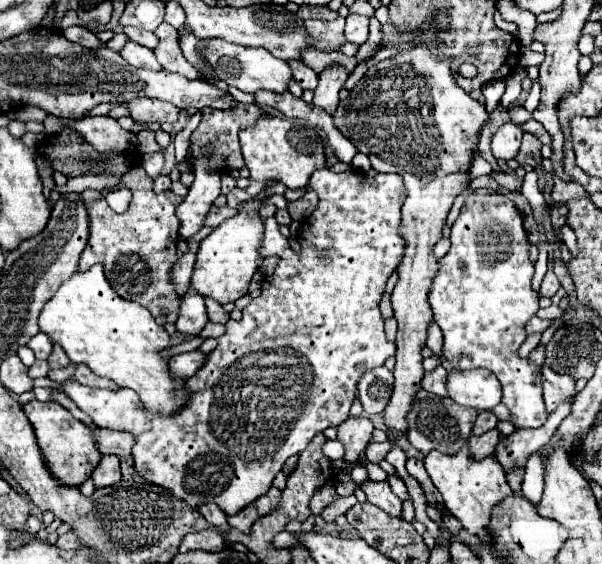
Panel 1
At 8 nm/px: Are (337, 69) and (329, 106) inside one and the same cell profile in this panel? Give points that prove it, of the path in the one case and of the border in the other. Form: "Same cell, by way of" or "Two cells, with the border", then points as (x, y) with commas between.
Same cell, by way of (331, 82)

